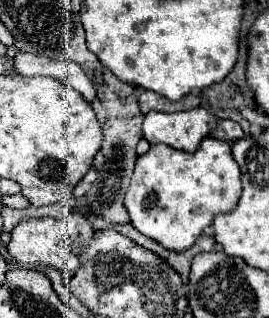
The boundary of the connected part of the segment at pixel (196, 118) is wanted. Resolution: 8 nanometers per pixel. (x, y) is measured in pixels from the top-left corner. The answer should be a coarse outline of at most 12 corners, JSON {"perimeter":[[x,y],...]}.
{"perimeter":[[207,108],[149,112],[143,138],[195,152],[217,126]]}

